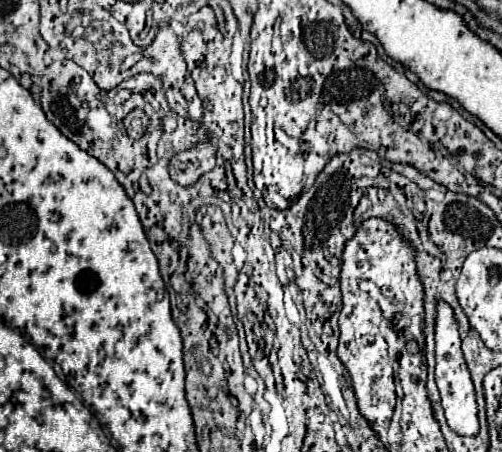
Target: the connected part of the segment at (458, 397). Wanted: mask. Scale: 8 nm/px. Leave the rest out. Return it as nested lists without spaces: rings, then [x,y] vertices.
[[[437,300],[437,316],[435,316],[435,382],[441,396],[441,406],[445,412],[445,420],[449,428],[461,436],[475,436],[479,432],[479,418],[477,418],[477,402],[475,390],[471,382],[469,368],[465,364],[461,352],[461,338],[457,330],[457,320],[453,310],[447,302]]]

